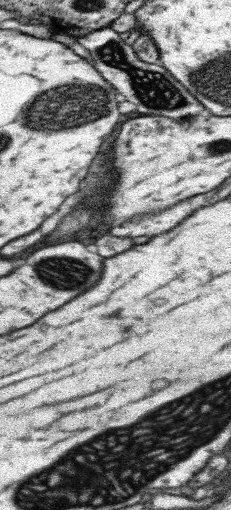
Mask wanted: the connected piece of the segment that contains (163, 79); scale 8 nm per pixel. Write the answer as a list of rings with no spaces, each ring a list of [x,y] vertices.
[[[108,26],[77,38],[77,42],[88,51],[93,61],[92,67],[117,91],[119,99],[134,103],[135,111],[140,115],[178,119],[198,115],[203,110],[203,105],[193,95],[190,95],[166,69],[158,63],[140,61],[131,45],[126,44]]]

